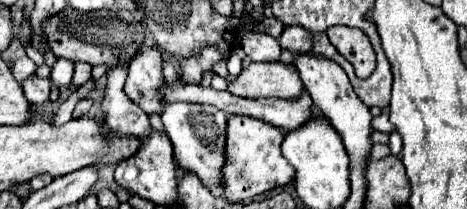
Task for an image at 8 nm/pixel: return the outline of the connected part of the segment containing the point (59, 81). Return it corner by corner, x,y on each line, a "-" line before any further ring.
57,60
51,70
51,82
57,86
69,86
73,76
73,62
71,60

